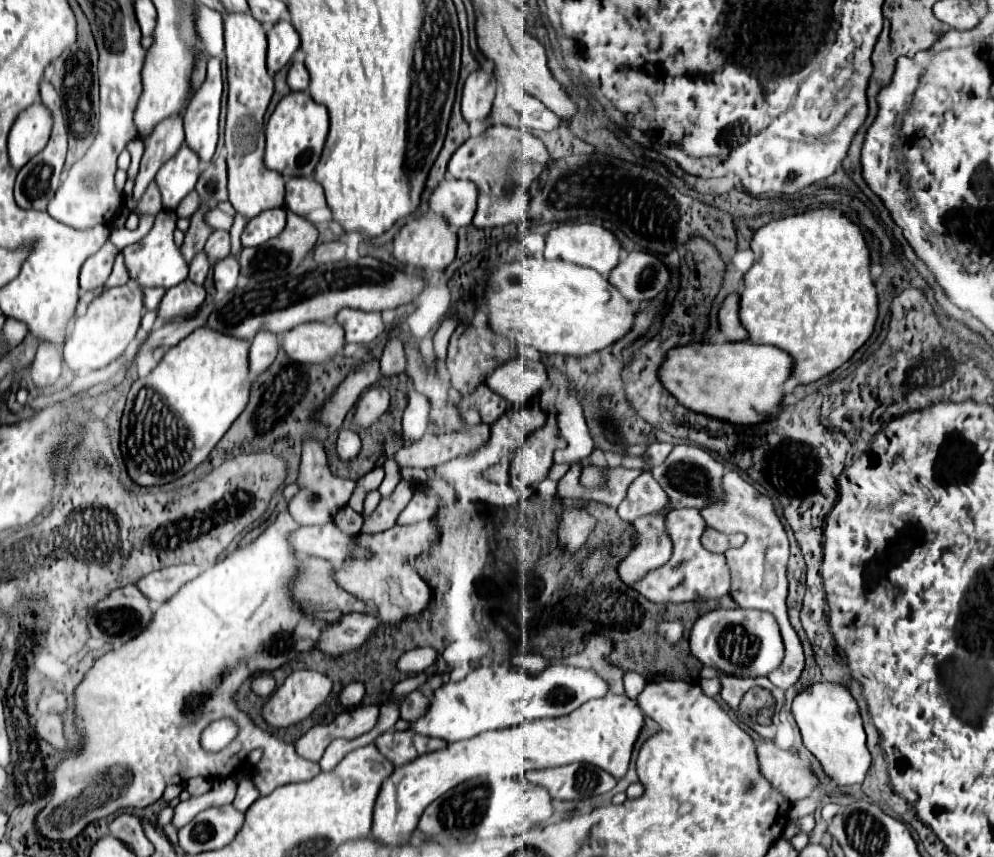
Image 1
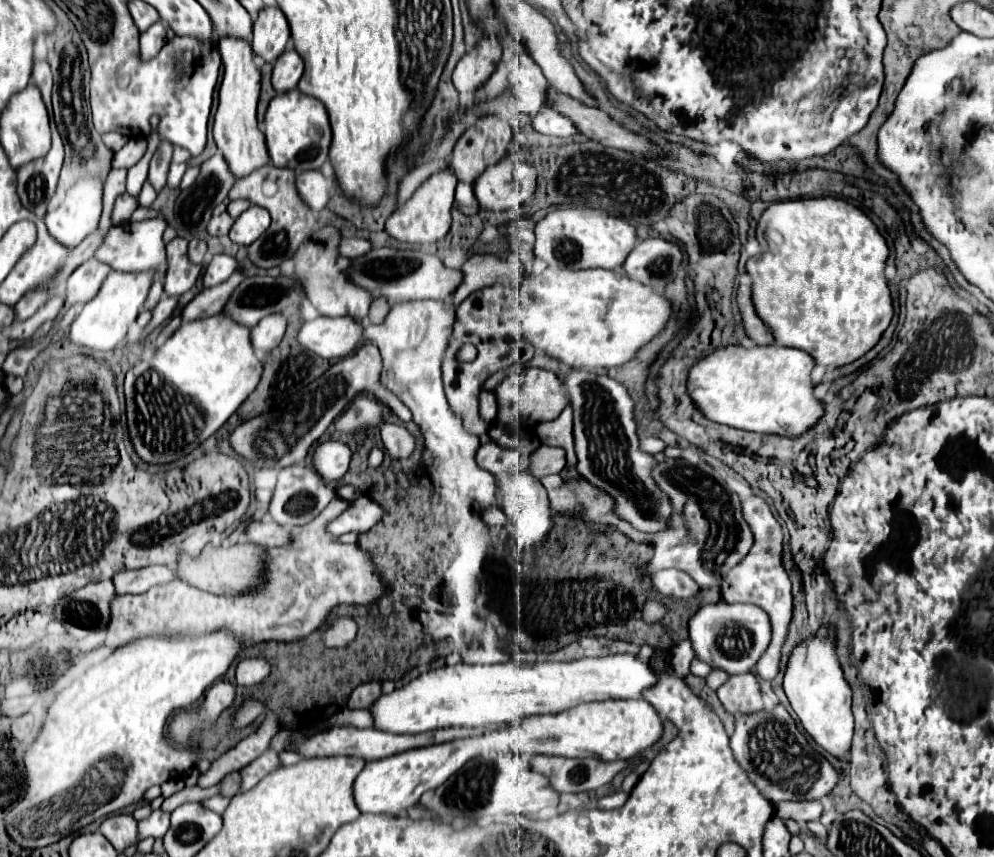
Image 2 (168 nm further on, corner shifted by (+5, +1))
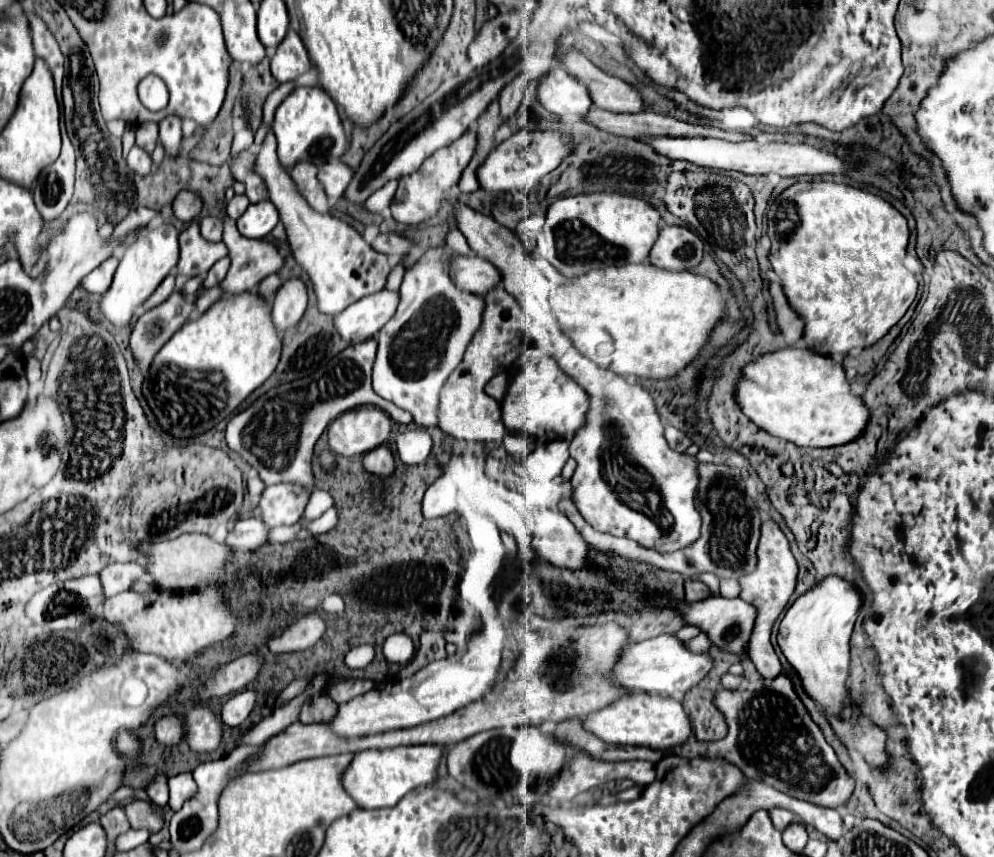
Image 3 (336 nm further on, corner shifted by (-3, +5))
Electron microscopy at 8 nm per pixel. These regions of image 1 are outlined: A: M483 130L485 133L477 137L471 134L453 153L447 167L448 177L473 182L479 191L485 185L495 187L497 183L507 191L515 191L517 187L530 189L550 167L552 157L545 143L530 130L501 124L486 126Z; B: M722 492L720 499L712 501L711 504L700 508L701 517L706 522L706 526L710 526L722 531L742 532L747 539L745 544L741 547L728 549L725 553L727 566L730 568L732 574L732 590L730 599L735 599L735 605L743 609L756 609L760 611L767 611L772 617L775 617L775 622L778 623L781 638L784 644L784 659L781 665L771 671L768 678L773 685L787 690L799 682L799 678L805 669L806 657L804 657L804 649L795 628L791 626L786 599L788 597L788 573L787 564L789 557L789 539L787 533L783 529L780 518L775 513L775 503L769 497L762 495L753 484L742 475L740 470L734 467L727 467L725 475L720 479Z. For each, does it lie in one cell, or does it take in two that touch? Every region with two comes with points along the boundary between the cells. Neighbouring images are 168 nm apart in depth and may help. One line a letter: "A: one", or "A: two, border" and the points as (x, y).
A: one
B: one

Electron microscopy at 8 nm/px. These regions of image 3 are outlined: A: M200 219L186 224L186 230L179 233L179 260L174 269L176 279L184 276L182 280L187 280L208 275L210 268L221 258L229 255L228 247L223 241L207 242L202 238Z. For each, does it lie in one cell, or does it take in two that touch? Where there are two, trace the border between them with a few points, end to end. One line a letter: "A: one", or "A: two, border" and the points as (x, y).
A: one

